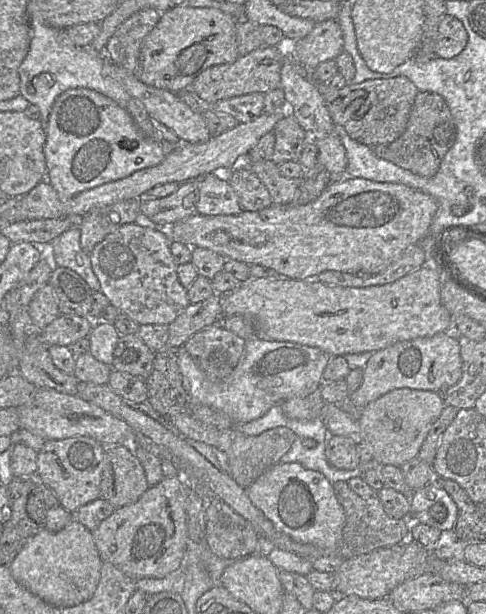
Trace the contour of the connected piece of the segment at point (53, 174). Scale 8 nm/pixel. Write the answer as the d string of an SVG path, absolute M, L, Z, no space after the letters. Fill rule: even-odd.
M87 88L60 94L46 125L44 155L47 181L62 202L102 184L123 179L136 171L155 166L166 157L158 140L146 137L129 112L114 100Z

